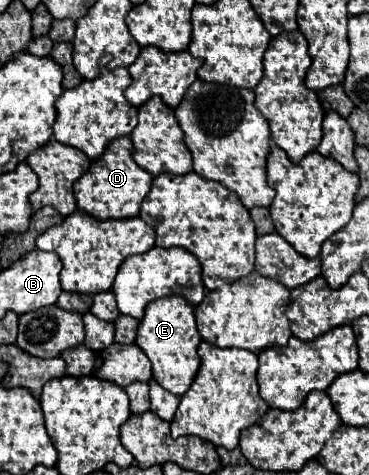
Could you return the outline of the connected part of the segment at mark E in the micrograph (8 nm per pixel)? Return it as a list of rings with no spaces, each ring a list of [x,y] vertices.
[[[177,294],[153,300],[147,306],[135,340],[135,344],[147,354],[147,358],[153,364],[153,378],[175,396],[181,396],[191,386],[195,372],[199,370],[199,354],[197,354],[199,342],[201,336],[195,326],[193,306],[183,296]]]

